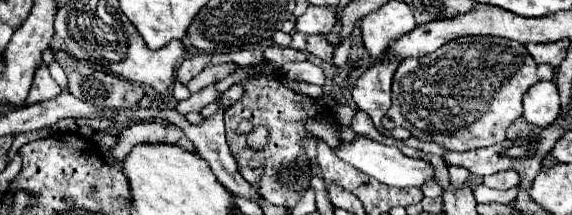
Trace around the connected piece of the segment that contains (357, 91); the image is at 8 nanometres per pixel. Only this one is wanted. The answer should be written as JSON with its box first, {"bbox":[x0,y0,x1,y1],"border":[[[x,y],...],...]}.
{"bbox":[351,60,411,140],"border":[[[399,60],[375,62],[365,74],[359,76],[357,84],[351,90],[351,98],[359,110],[371,116],[379,132],[398,140],[406,140],[411,136],[409,130],[403,127],[387,130],[381,125],[385,110],[391,106],[391,80],[393,80],[397,66],[399,66]]]}

